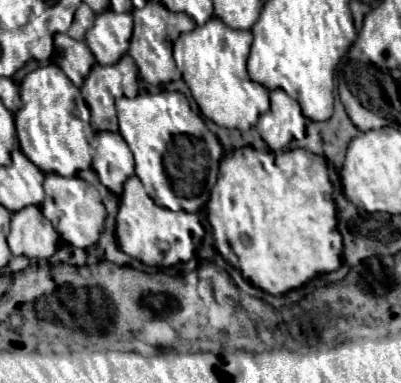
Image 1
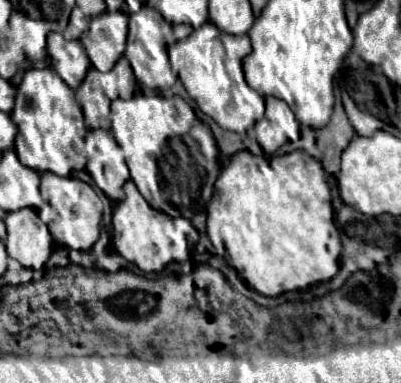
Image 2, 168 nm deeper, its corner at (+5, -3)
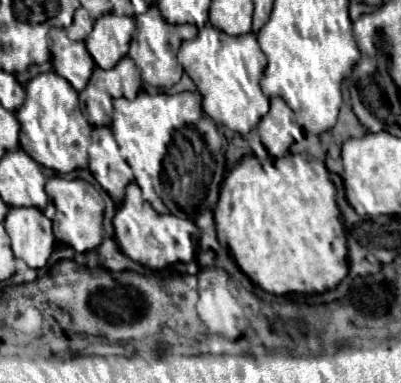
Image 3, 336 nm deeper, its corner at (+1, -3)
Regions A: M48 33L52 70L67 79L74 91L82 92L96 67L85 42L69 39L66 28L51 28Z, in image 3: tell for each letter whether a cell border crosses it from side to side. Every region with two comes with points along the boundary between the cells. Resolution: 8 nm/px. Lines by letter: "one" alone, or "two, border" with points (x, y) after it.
A: one

